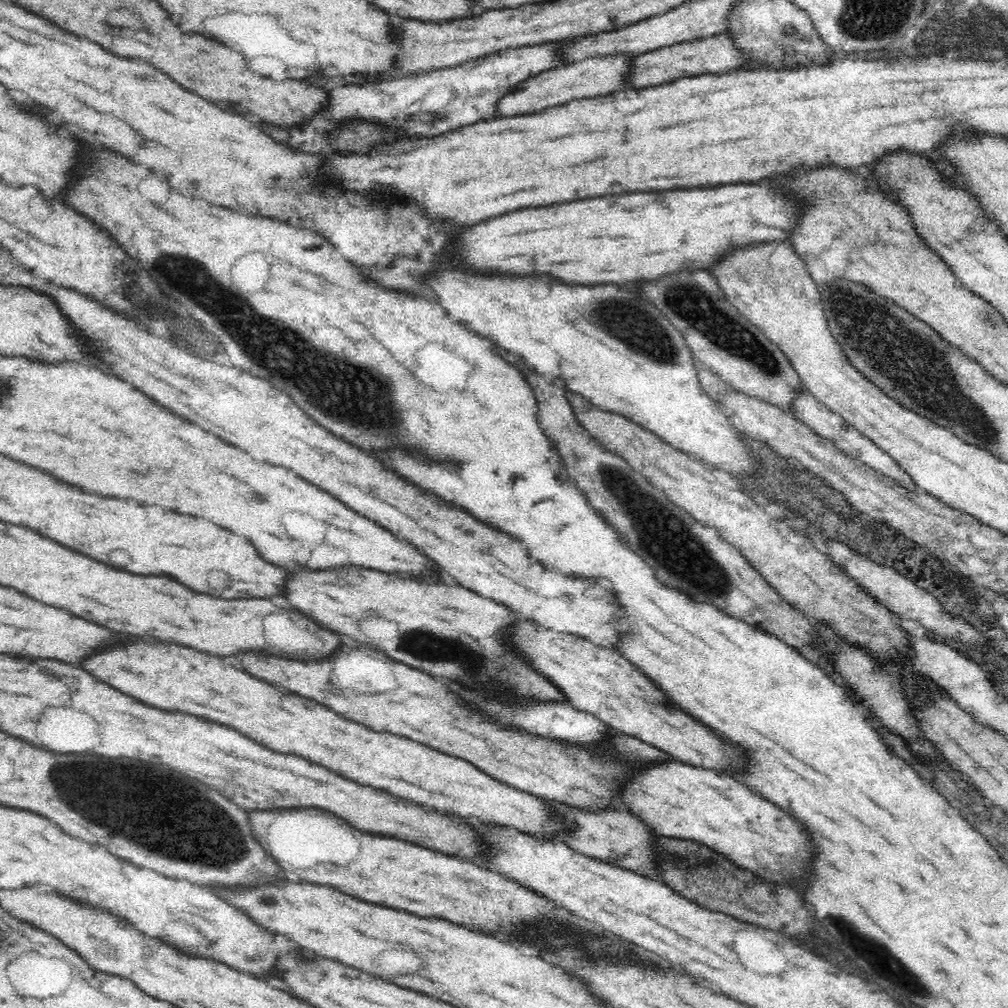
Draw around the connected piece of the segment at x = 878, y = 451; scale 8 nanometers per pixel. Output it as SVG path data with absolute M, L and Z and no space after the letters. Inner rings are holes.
M804 392L799 395L799 398L796 398L795 406L792 406L792 414L795 418L806 423L806 425L810 425L820 436L832 439L836 443L836 448L843 450L844 453L859 458L868 464L868 466L874 467L874 469L879 470L882 474L887 474L889 478L902 483L909 490L918 490L917 484L910 475L888 453L885 453L884 450L874 444L868 437L860 434L859 430L848 424L844 418L833 410L830 410L825 404L822 404L810 392L808 394Z

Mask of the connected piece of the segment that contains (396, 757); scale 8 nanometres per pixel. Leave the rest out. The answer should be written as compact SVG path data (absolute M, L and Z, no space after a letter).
M132 642L128 646L120 646L116 650L108 650L96 654L84 664L98 680L108 686L124 692L130 697L138 698L145 705L154 706L165 711L180 711L197 716L206 721L237 730L253 741L264 745L270 750L281 754L296 754L309 762L322 765L344 778L353 780L364 786L373 786L389 792L396 797L414 801L417 805L461 817L463 820L476 821L481 826L486 824L500 826L502 829L516 828L520 833L540 841L556 842L564 836L576 832L575 823L556 810L556 802L547 801L542 797L517 789L507 783L500 782L492 775L486 774L480 767L455 758L444 751L439 751L411 738L392 734L386 731L375 731L344 715L336 713L327 706L302 697L296 693L284 694L274 686L266 686L260 680L248 676L246 672L234 670L224 664L220 658L212 658L210 654L202 654L196 650L184 650L182 646L168 644L144 644Z

